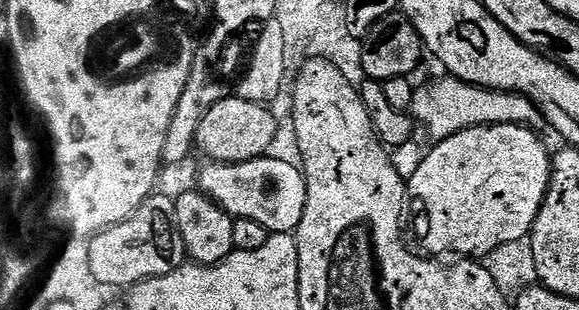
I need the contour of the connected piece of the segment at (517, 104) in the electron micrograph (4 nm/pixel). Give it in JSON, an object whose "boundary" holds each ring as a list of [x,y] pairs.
{"boundary":[[[442,75],[439,81],[431,85],[418,85],[408,110],[415,122],[437,143],[456,135],[485,125],[523,125],[525,129],[542,131],[547,128],[545,115],[528,98],[518,92],[485,89],[482,86],[469,85],[449,75]]]}

